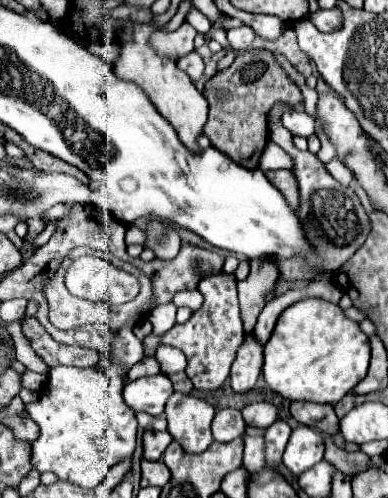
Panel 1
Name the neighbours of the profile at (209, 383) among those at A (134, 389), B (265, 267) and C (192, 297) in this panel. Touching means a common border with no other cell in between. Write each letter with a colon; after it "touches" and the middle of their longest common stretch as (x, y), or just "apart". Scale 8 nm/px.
A: apart
B: touches (239, 308)
C: touches (202, 301)

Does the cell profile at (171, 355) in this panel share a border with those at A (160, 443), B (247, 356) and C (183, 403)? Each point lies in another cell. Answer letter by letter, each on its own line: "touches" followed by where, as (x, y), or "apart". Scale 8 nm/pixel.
A: apart
B: apart
C: apart

